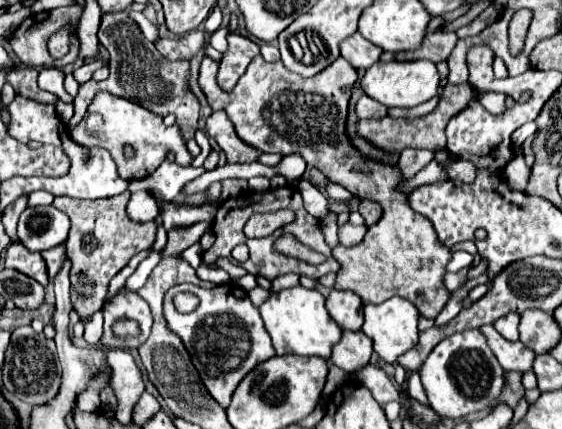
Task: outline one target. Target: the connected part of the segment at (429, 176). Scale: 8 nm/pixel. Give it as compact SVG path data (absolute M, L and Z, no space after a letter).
M432 159L416 177L404 181L404 187L406 187L408 191L412 191L412 189L416 189L416 187L420 187L420 185L424 185L424 183L434 183L434 181L440 181L440 179L444 181L444 179L446 179L446 173L444 173L442 167L438 165L438 161Z

